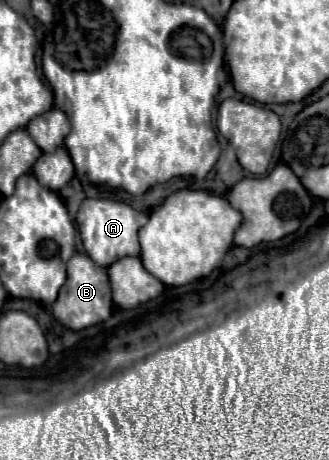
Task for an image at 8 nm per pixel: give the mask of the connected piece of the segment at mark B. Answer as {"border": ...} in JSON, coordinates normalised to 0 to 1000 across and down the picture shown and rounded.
{"border":[[[225,552],[207,565],[207,609],[195,613],[188,639],[176,639],[170,657],[158,661],[158,683],[213,717],[249,717],[328,696],[340,683],[340,639],[322,587],[286,574],[261,552]]]}

